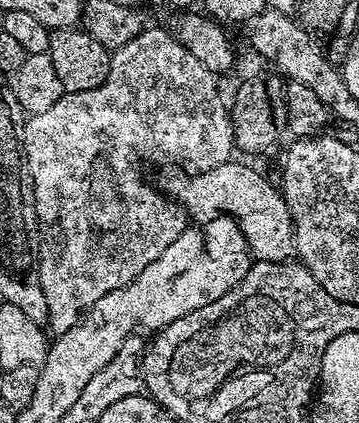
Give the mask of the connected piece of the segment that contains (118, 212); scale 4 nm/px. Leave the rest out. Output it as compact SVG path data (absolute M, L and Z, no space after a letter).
M151 27L111 52L110 73L98 89L67 92L46 113L28 115L24 120L24 164L34 185L34 209L40 234L40 280L46 296L47 326L53 327L56 335L73 327L98 297L130 285L189 226L184 208L167 194L156 192L140 176L136 164L140 151L156 139L156 147L162 154L193 167L188 169L196 173L229 162L234 155L230 107L220 96L217 72L206 69L186 45L177 41L171 30Z

